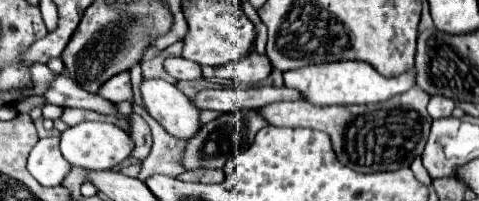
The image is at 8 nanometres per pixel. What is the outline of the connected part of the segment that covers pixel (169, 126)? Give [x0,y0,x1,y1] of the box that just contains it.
[139,78,199,140]

